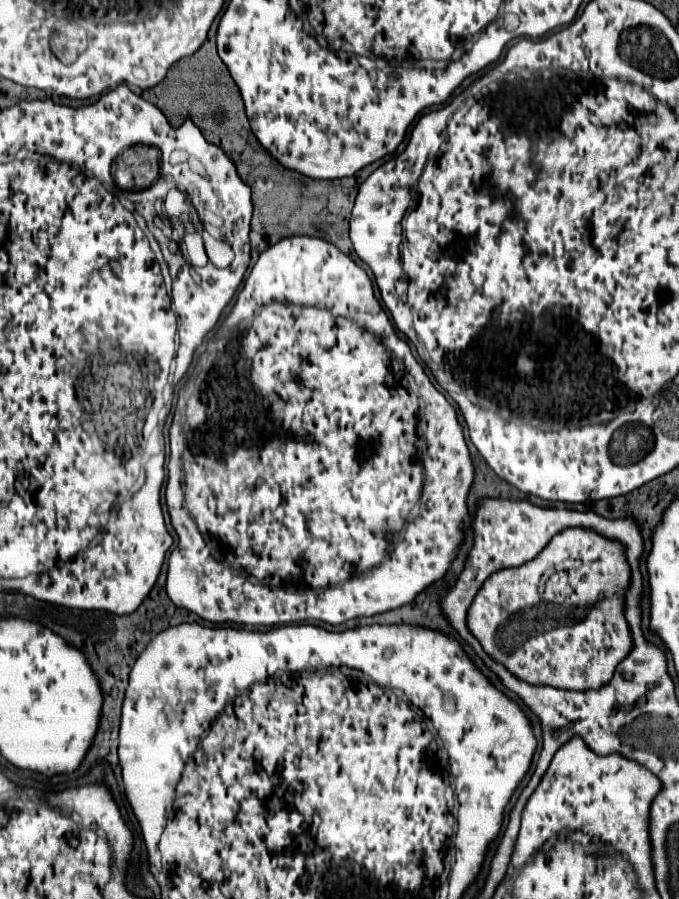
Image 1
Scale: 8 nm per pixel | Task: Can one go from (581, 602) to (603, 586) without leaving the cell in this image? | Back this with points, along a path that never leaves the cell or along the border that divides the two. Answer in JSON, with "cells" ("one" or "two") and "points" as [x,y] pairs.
{"cells":"one","points":[[602,586]]}

